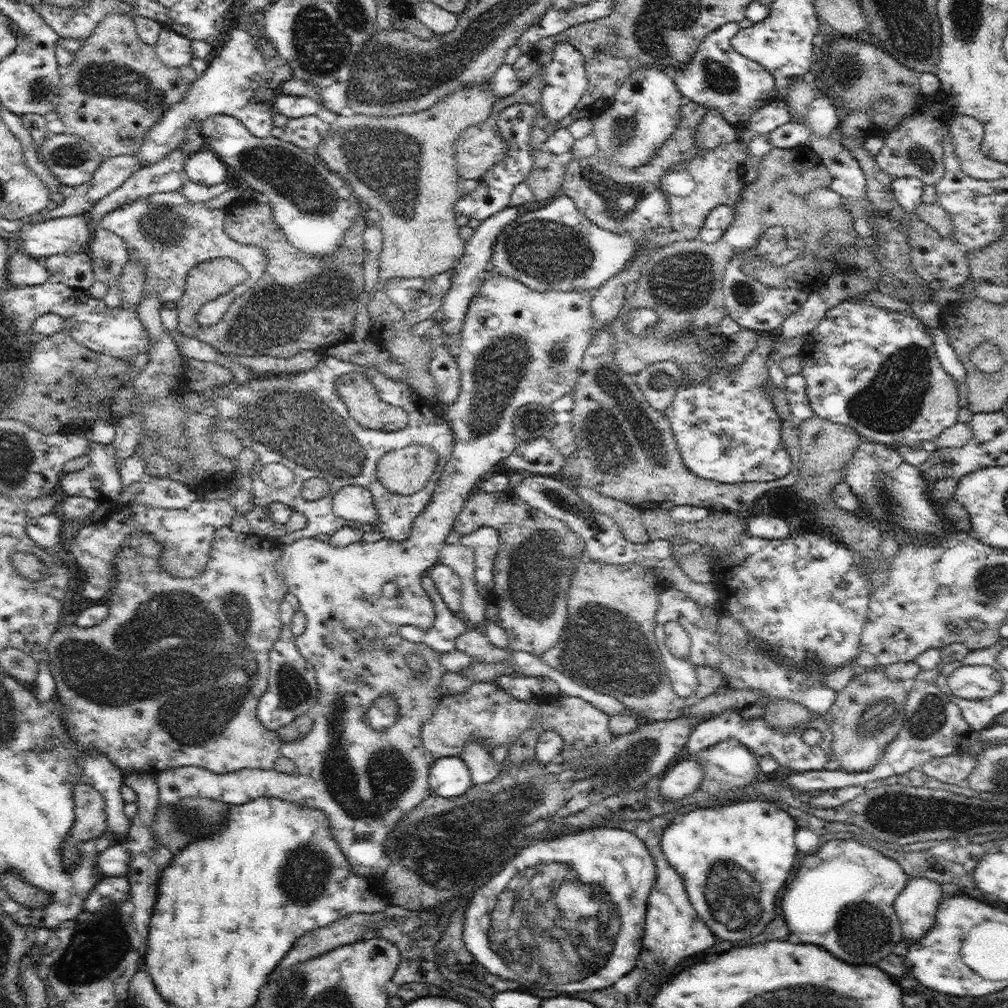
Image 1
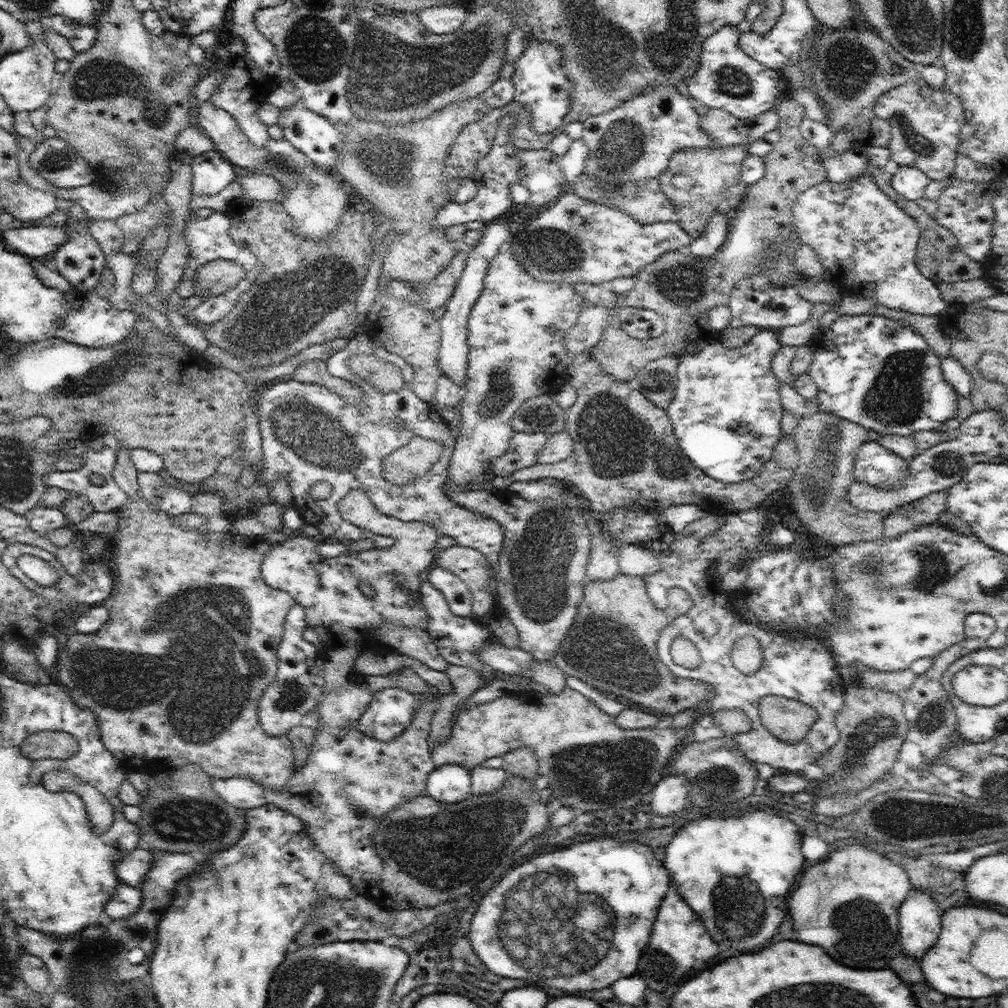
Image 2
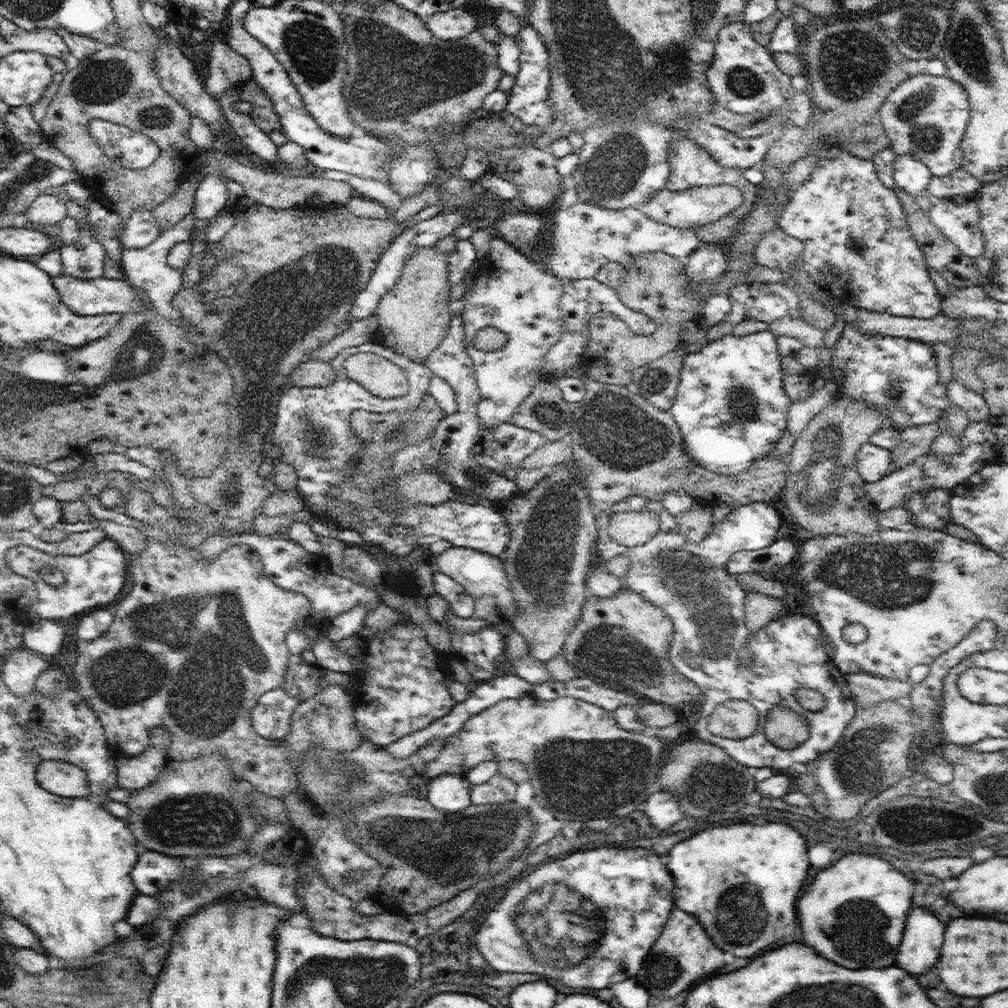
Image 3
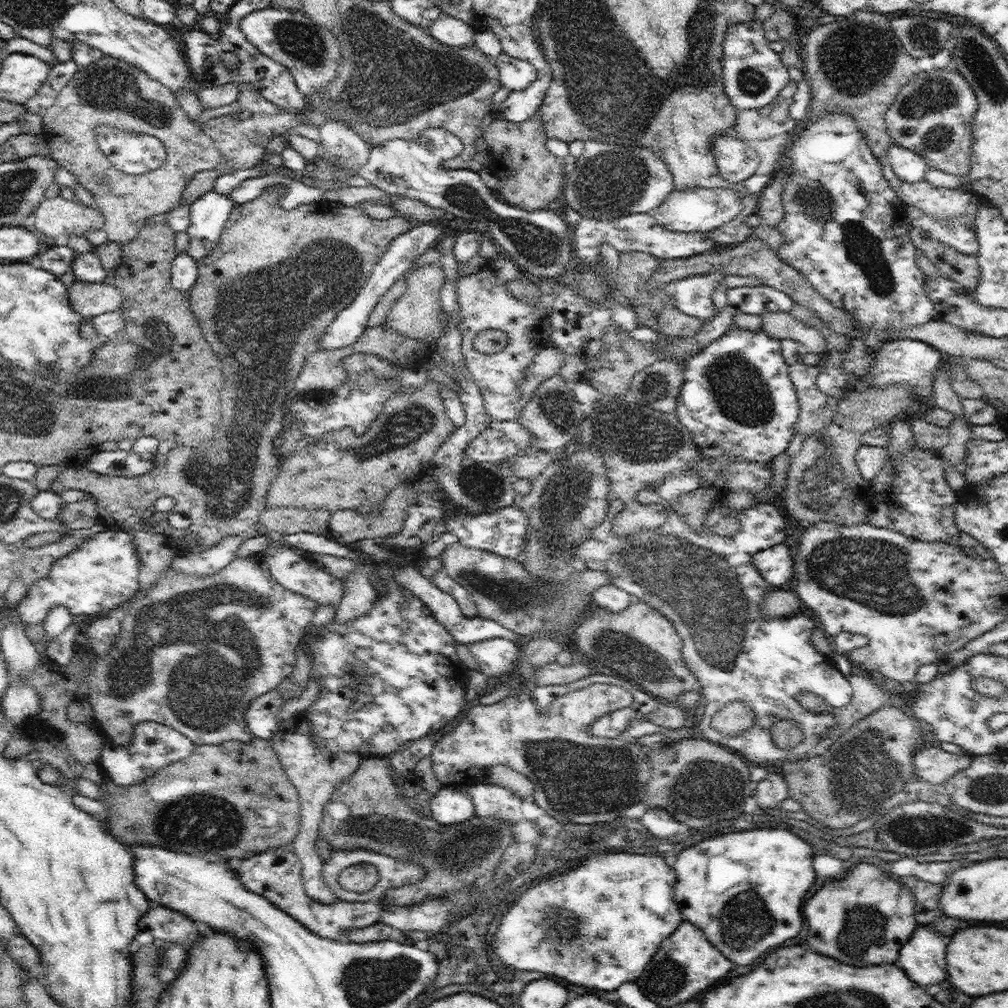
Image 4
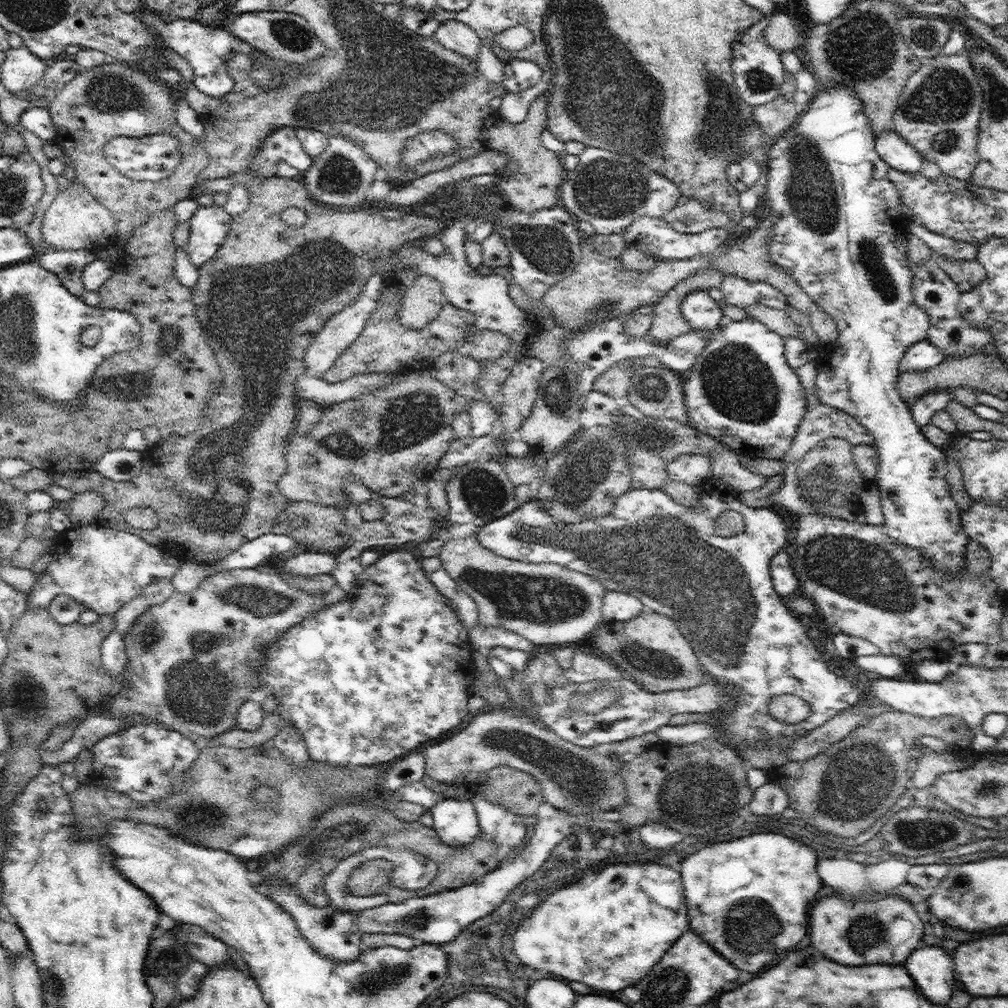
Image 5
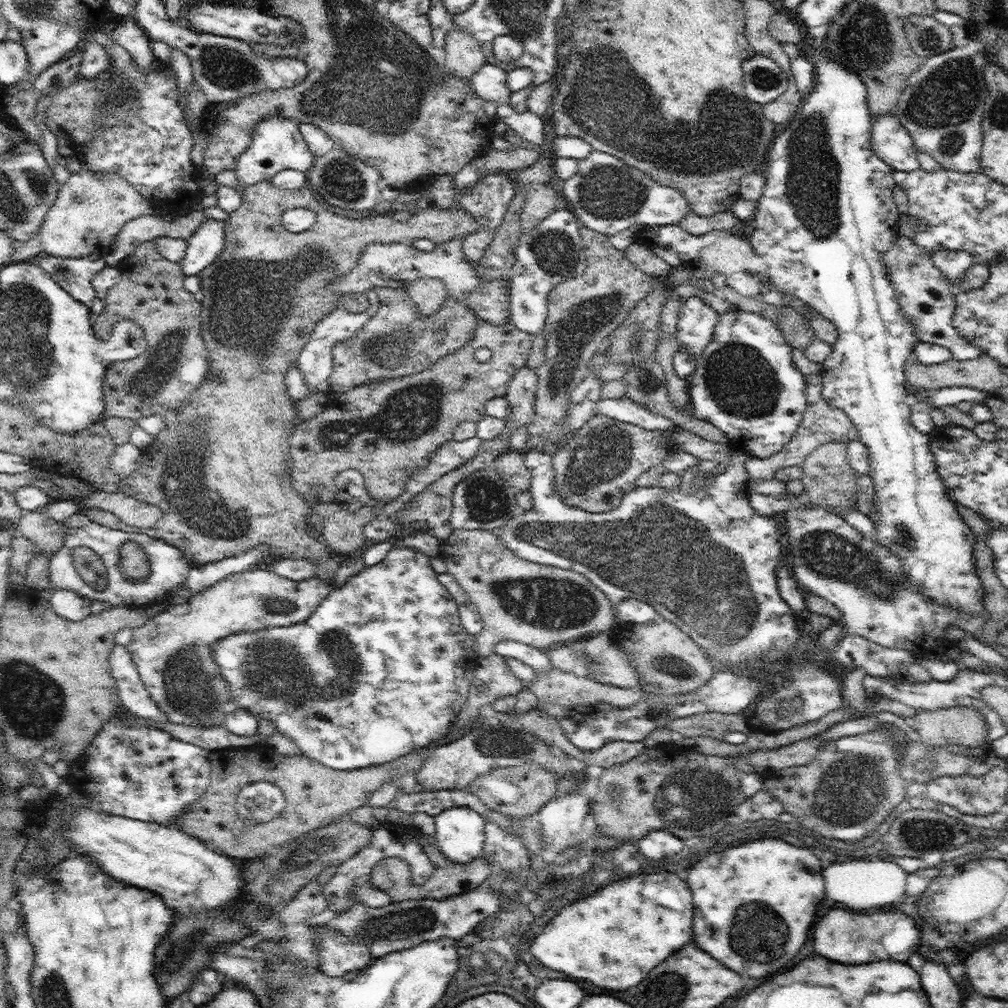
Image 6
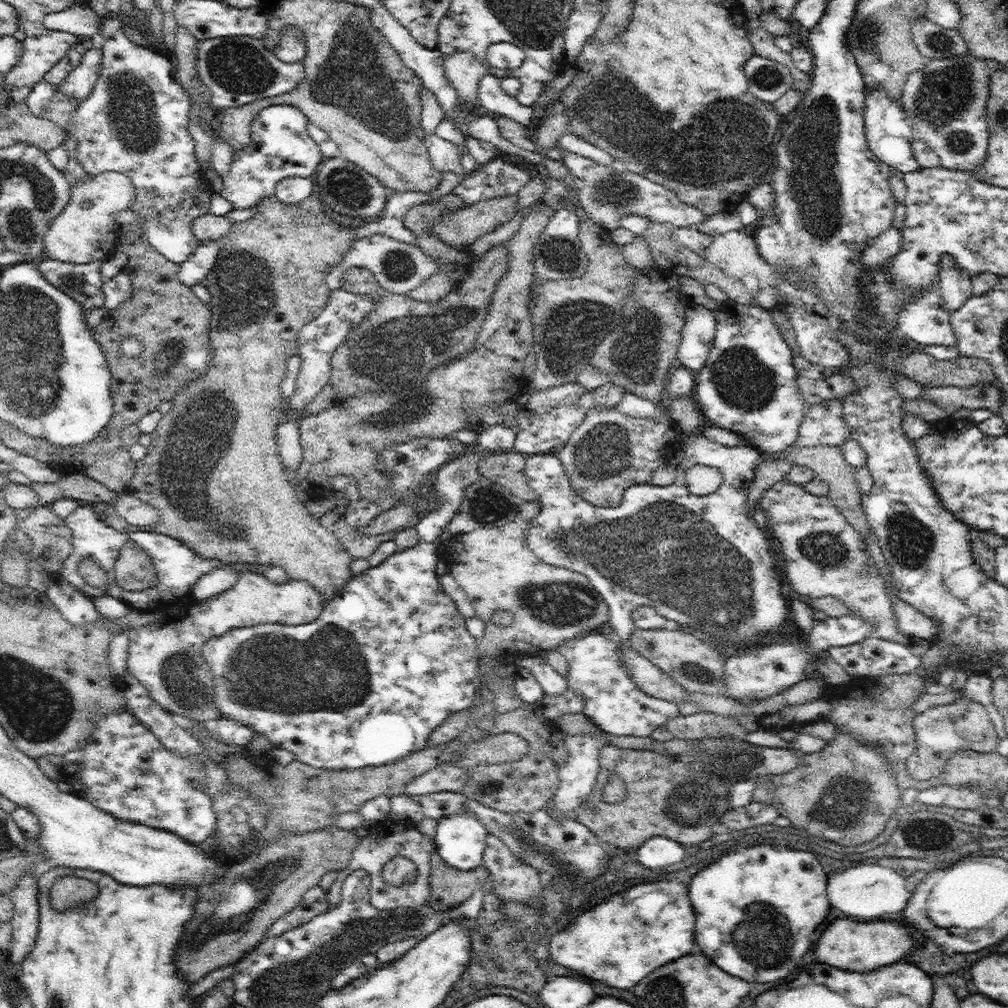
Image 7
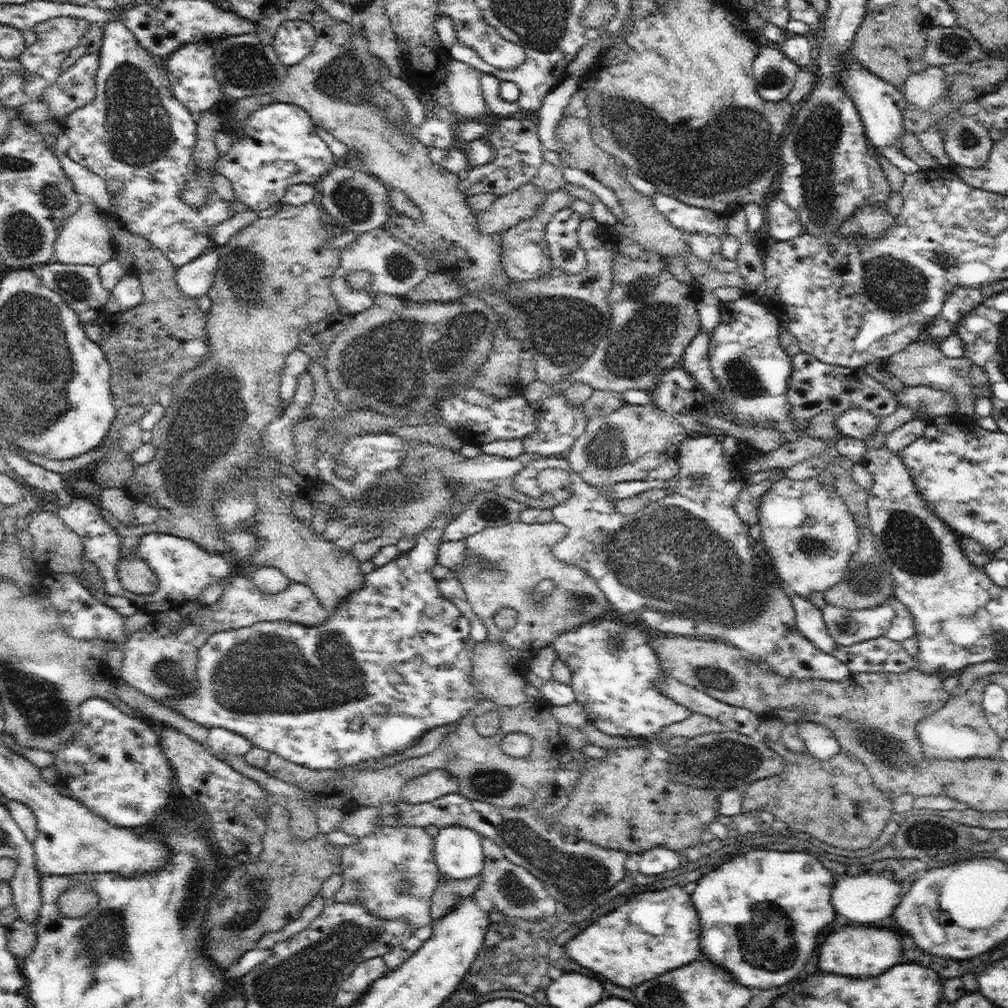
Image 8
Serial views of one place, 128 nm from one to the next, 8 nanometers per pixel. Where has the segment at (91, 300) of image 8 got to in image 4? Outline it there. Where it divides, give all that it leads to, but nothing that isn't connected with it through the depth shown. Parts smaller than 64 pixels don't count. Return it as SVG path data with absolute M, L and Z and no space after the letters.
M59 242L52 248L43 248L38 256L40 258L36 258L36 264L43 270L54 274L67 288L76 282L71 265L78 254L63 242Z

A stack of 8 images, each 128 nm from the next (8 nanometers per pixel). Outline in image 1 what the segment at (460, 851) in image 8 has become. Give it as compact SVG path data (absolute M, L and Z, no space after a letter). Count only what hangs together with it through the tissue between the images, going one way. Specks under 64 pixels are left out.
M443 756L430 767L429 788L444 798L463 795L473 786L470 769L462 757Z

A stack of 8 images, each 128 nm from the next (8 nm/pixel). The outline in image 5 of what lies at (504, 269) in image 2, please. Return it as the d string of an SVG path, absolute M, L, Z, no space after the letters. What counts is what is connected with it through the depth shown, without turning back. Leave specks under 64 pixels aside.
M465 218L454 222L452 226L444 230L441 236L441 244L445 248L445 254L440 257L434 257L426 250L422 249L418 243L411 243L398 250L392 257L381 259L375 263L375 273L383 274L384 284L387 286L396 282L398 274L415 270L419 274L427 274L436 279L443 288L444 296L454 307L471 312L474 317L474 324L470 325L470 340L467 347L473 342L473 336L476 332L498 331L506 334L512 340L512 348L510 354L506 354L501 363L489 362L489 364L481 366L479 373L479 390L490 402L497 413L502 410L502 402L504 402L503 387L505 379L510 375L514 366L522 359L530 357L530 348L532 344L538 340L538 336L544 332L541 324L534 318L527 318L527 314L523 312L508 295L508 282L504 276L500 274L490 274L490 276L482 276L474 268L468 265L465 256Z

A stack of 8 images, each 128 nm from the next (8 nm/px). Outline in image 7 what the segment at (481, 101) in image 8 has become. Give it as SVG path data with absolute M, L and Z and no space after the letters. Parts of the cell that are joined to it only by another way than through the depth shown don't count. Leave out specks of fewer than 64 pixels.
M458 51L445 57L444 75L458 93L458 100L465 106L477 108L478 85L488 72L486 67L468 51Z

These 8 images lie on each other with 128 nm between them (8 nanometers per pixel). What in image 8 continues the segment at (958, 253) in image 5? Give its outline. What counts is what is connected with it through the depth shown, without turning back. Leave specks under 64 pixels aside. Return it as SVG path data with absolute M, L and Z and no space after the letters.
M956 287L950 292L942 306L942 317L957 325L958 320L968 315L970 310L977 308L984 300L980 290L970 287Z

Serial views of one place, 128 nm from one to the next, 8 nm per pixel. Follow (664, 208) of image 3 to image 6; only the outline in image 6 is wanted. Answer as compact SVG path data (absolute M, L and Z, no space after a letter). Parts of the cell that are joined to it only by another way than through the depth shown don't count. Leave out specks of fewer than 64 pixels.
M693 210L688 211L680 226L694 236L703 236L710 231L729 232L738 218L732 210L714 213L714 216L698 216Z

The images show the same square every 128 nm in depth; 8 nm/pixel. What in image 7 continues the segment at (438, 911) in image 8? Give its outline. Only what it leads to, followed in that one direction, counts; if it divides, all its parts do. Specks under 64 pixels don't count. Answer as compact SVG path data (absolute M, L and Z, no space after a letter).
M438 851L431 852L431 875L429 878L429 903L434 909L446 911L450 907L459 906L474 890L482 888L489 881L490 871L484 864L469 871L451 867L438 855Z

